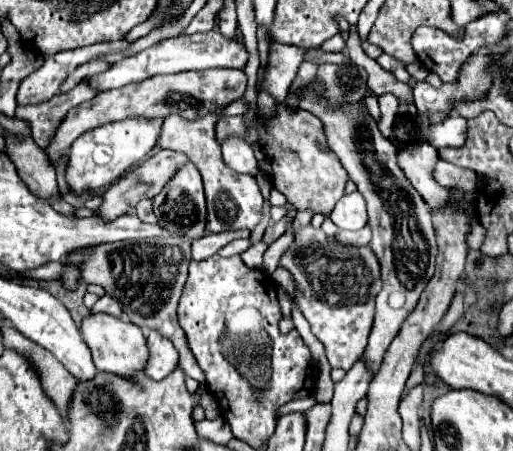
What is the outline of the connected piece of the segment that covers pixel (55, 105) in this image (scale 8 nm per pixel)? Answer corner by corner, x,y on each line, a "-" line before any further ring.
82,79
72,91
56,95
48,103
38,103
38,107
16,107
16,119
26,121
32,131
34,143
40,149
46,149
60,123
66,119
68,111
84,101
94,99
96,93
98,91
92,89
88,83
84,83

